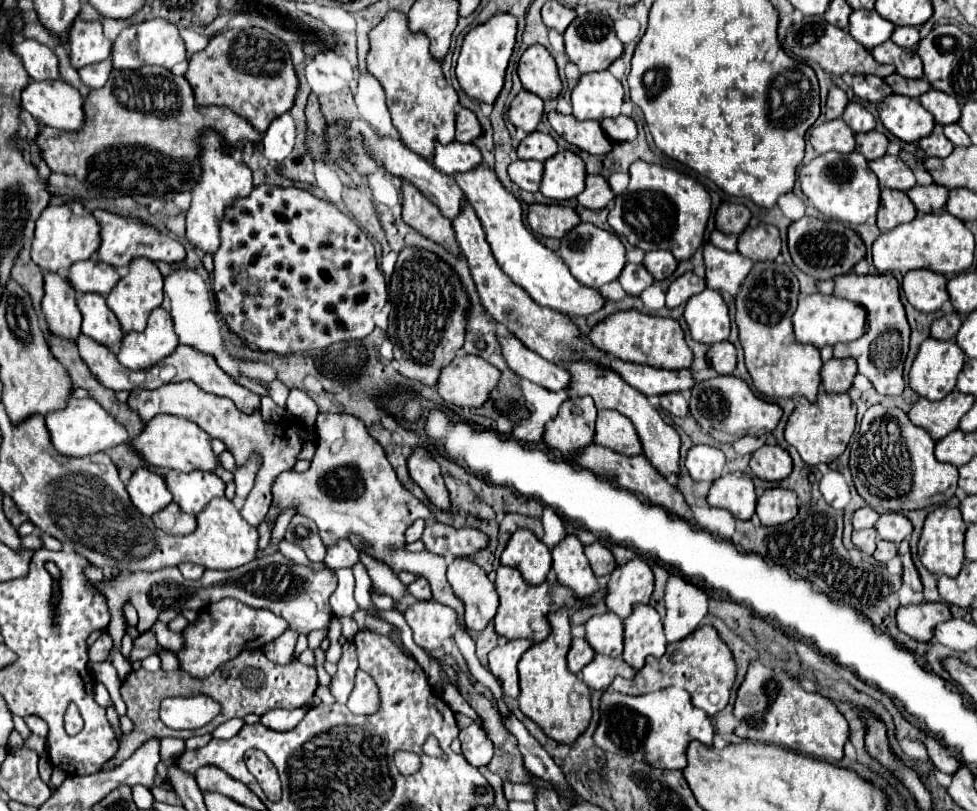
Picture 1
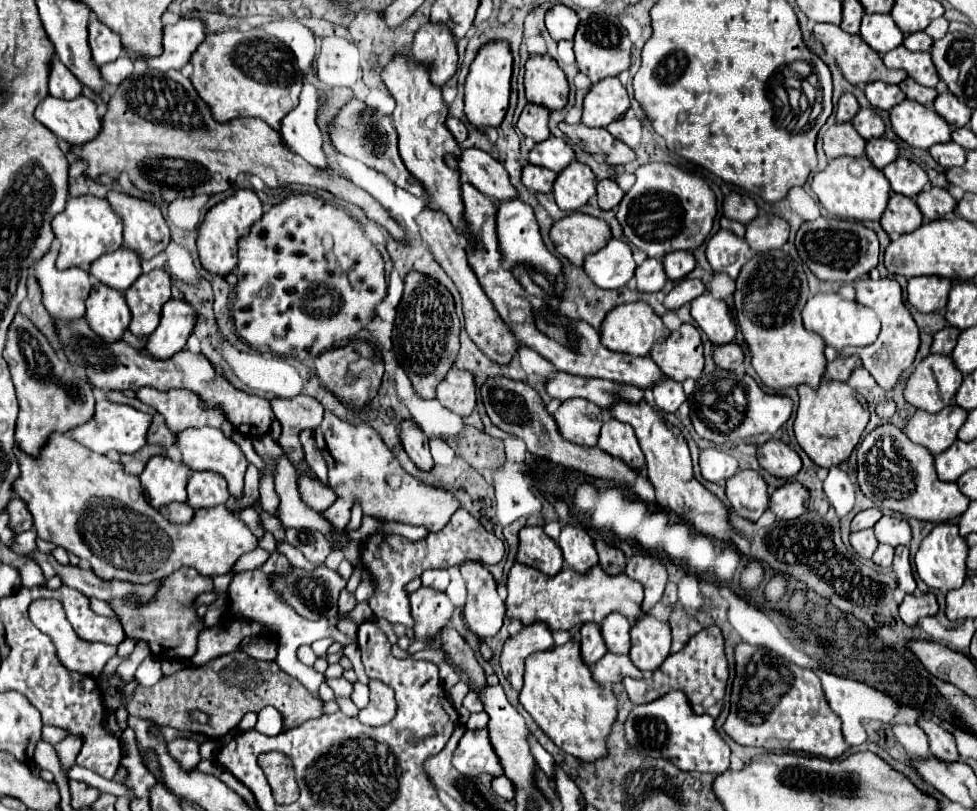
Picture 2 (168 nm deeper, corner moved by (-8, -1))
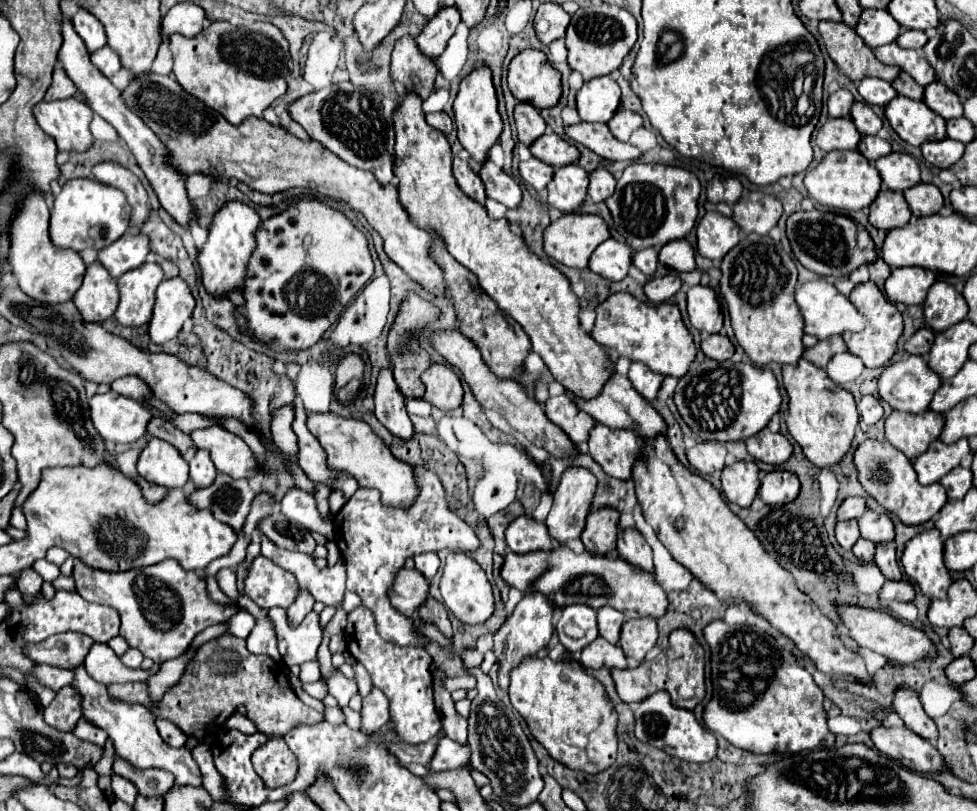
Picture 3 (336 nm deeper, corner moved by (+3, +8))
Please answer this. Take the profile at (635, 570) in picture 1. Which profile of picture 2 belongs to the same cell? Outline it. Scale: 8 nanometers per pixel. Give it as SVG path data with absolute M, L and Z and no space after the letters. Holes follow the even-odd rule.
M633 555L627 563L625 573L645 587L645 599L641 603L641 609L643 613L649 613L661 601L667 583L667 571L663 561L653 555Z

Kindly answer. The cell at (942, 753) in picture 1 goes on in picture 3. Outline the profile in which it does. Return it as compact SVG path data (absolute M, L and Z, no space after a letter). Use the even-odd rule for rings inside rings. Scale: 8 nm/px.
M900 686L894 694L892 700L892 710L898 712L898 716L904 720L904 726L910 728L912 732L916 732L918 736L930 740L930 738L938 738L938 730L934 720L924 712L920 698L914 690Z

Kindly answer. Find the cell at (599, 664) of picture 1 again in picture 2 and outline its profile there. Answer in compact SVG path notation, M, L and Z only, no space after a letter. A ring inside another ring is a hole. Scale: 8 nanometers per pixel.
M607 653L603 659L599 659L593 669L593 679L599 685L611 685L621 681L623 677L633 677L633 679L641 679L643 673L631 663L631 659L627 655L615 655L615 653Z

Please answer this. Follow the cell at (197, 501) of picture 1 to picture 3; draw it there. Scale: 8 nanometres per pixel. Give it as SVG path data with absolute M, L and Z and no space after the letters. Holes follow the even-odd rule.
M196 450L196 454L190 460L190 480L196 488L206 488L216 478L216 468L210 460L208 450Z

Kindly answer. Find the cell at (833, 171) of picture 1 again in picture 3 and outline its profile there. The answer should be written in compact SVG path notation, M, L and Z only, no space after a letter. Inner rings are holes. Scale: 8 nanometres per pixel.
M834 150L824 156L824 160L806 174L804 184L808 188L810 198L818 200L820 204L834 208L834 210L862 210L868 208L880 188L882 188L882 178L878 170L858 152L858 150Z

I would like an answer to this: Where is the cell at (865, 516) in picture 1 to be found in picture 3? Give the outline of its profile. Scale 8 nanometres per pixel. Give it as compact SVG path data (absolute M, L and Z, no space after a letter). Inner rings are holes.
M846 498L840 508L838 508L838 514L836 518L838 520L852 520L852 518L860 518L866 510L866 504L864 504L864 498Z

